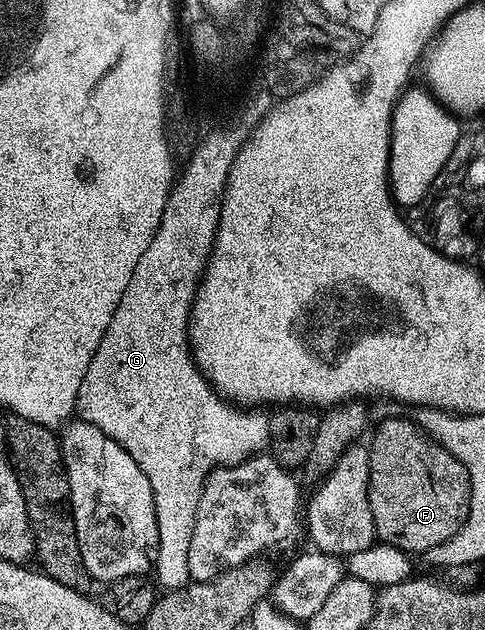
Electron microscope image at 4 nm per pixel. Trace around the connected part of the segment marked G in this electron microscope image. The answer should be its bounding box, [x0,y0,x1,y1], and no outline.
[76,106,270,591]

